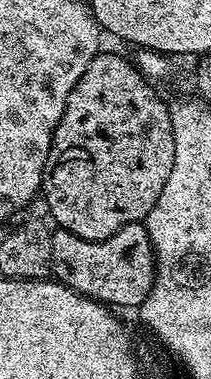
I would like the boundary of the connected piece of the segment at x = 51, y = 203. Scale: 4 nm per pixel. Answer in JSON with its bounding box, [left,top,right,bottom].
[42,53,174,241]

